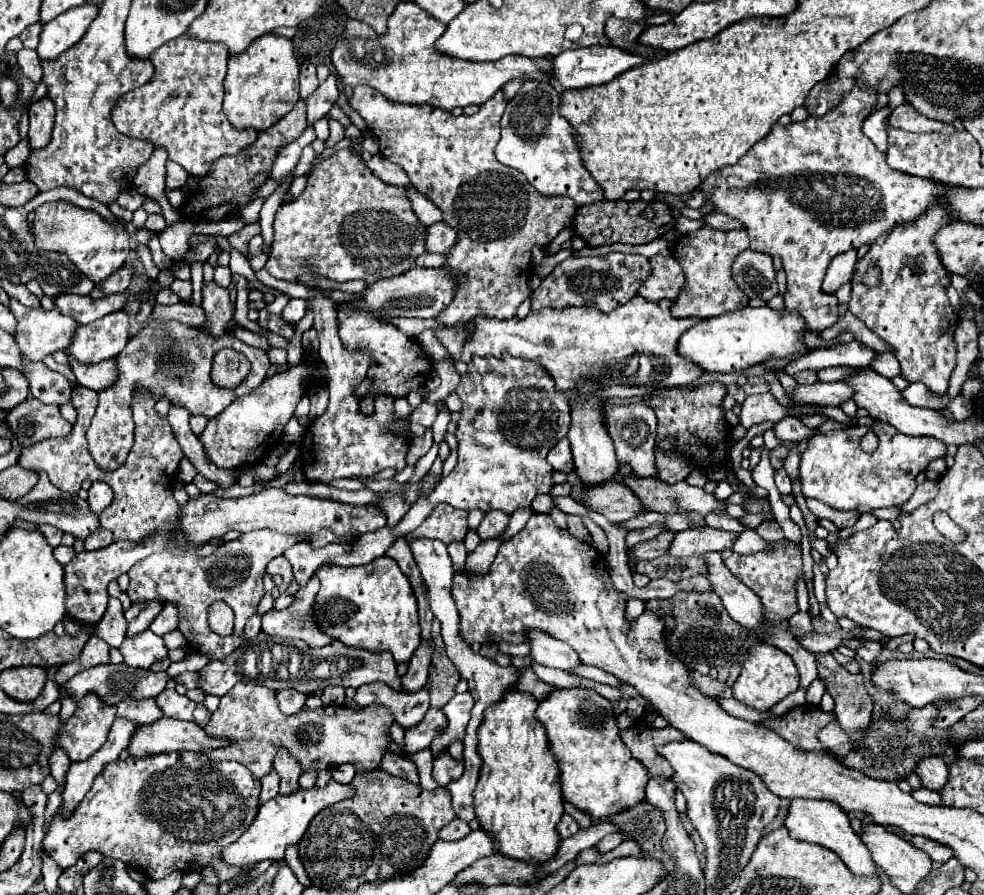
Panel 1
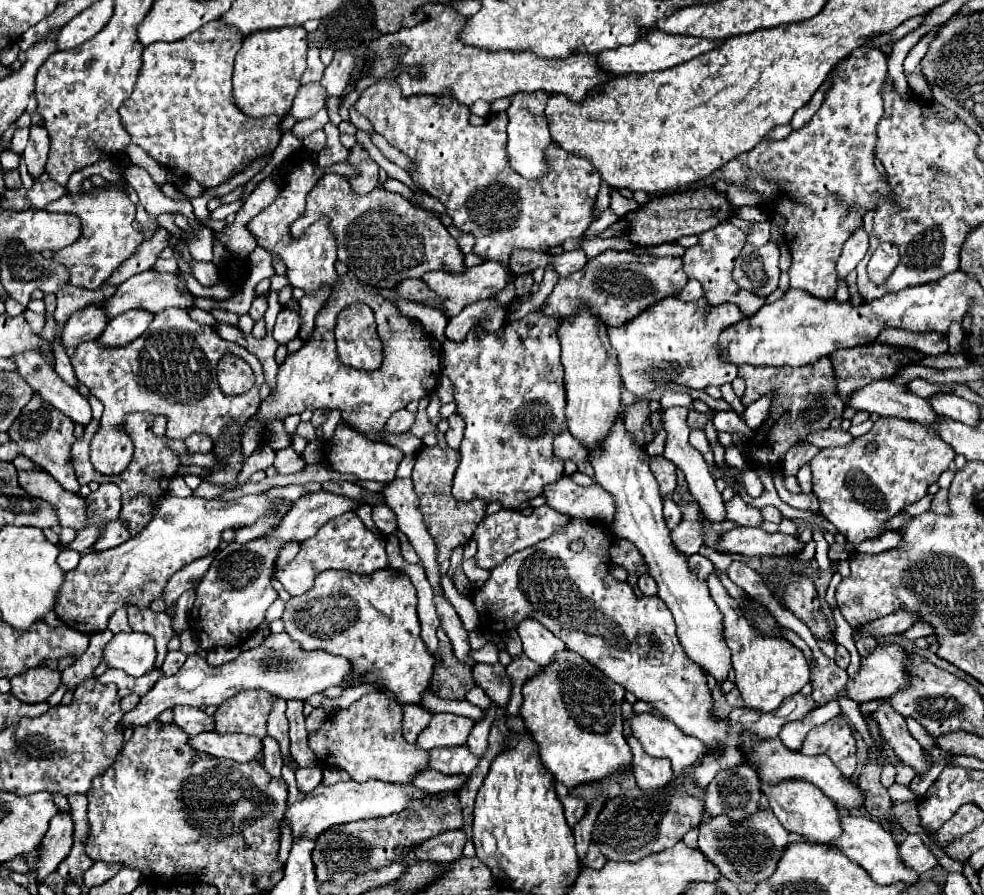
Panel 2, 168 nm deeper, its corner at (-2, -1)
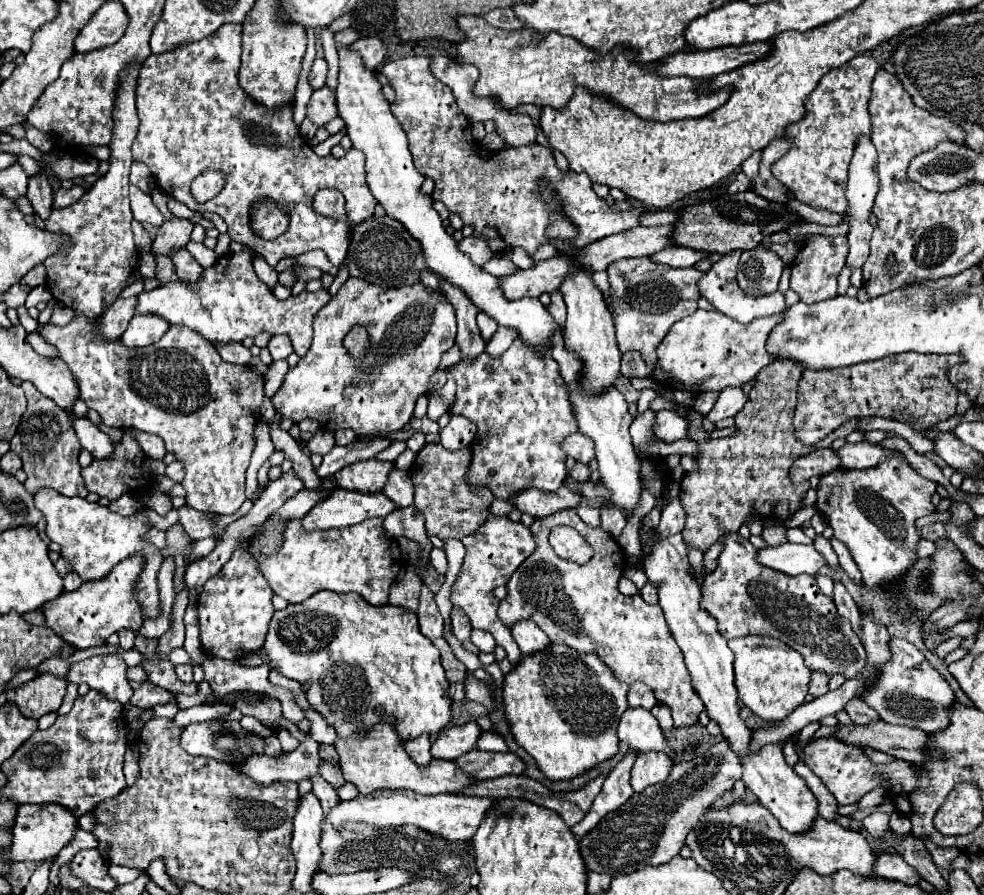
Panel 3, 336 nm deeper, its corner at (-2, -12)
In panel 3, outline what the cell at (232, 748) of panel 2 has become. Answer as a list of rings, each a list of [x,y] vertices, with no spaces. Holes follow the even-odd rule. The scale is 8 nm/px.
[[[311,734],[305,736],[305,740],[287,754],[281,754],[279,758],[269,758],[269,756],[257,756],[253,754],[243,762],[243,766],[233,768],[251,780],[259,784],[269,784],[269,782],[299,782],[305,780],[313,774],[319,772],[319,744],[311,738]]]

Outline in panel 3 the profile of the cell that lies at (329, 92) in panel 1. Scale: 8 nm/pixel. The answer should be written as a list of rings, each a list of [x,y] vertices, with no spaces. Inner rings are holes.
[[[361,38],[361,40],[353,42],[349,48],[361,54],[363,66],[367,66],[369,70],[377,68],[383,62],[385,54],[387,54],[387,50],[385,50],[385,46],[381,44],[379,38]]]

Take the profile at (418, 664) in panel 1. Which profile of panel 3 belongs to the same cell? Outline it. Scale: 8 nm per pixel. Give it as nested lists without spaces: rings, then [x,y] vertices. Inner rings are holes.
[[[423,586],[421,590],[417,616],[419,616],[419,628],[423,636],[427,636],[429,640],[437,640],[443,636],[443,616],[439,614],[437,604],[433,600],[433,592],[427,586]]]

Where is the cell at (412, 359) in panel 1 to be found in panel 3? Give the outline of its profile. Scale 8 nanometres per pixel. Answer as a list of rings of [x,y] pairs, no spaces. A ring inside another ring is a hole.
[[[349,278],[331,298],[331,302],[315,314],[313,328],[315,336],[309,352],[299,360],[297,366],[289,368],[281,388],[273,396],[275,410],[279,410],[295,424],[311,418],[317,420],[325,430],[335,432],[351,428],[357,436],[363,438],[369,434],[401,430],[411,420],[415,402],[421,394],[429,390],[429,380],[439,368],[443,352],[455,344],[455,310],[441,292],[429,290],[421,282],[415,286],[381,288],[367,284],[361,278]],[[353,324],[363,324],[369,330],[369,338],[373,342],[371,368],[355,366],[355,362],[349,358],[347,350],[341,344]]]

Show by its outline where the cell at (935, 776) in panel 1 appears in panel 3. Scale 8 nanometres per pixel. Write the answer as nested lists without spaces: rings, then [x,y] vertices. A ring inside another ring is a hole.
[[[861,700],[849,702],[847,708],[845,708],[845,712],[851,716],[851,720],[853,720],[855,724],[863,724],[863,726],[867,726],[867,722],[879,722],[879,720],[881,720],[879,714],[875,714],[875,710],[871,710],[871,708],[869,708],[865,702],[861,702]]]

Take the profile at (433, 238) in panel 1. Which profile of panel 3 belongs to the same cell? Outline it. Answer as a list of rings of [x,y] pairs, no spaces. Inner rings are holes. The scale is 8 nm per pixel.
[[[469,236],[469,238],[459,240],[459,250],[463,250],[463,254],[467,254],[467,256],[471,258],[471,262],[475,262],[475,266],[481,266],[481,264],[485,264],[489,258],[495,256],[495,254],[489,250],[487,242],[481,240],[481,238],[475,238],[475,236]]]

